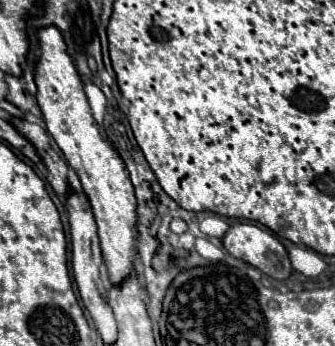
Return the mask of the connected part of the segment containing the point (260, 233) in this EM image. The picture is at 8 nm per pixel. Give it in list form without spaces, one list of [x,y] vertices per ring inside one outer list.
[[[253,223],[233,225],[225,237],[223,247],[237,259],[261,269],[273,279],[289,279],[293,273],[285,247],[269,231],[259,229]]]

